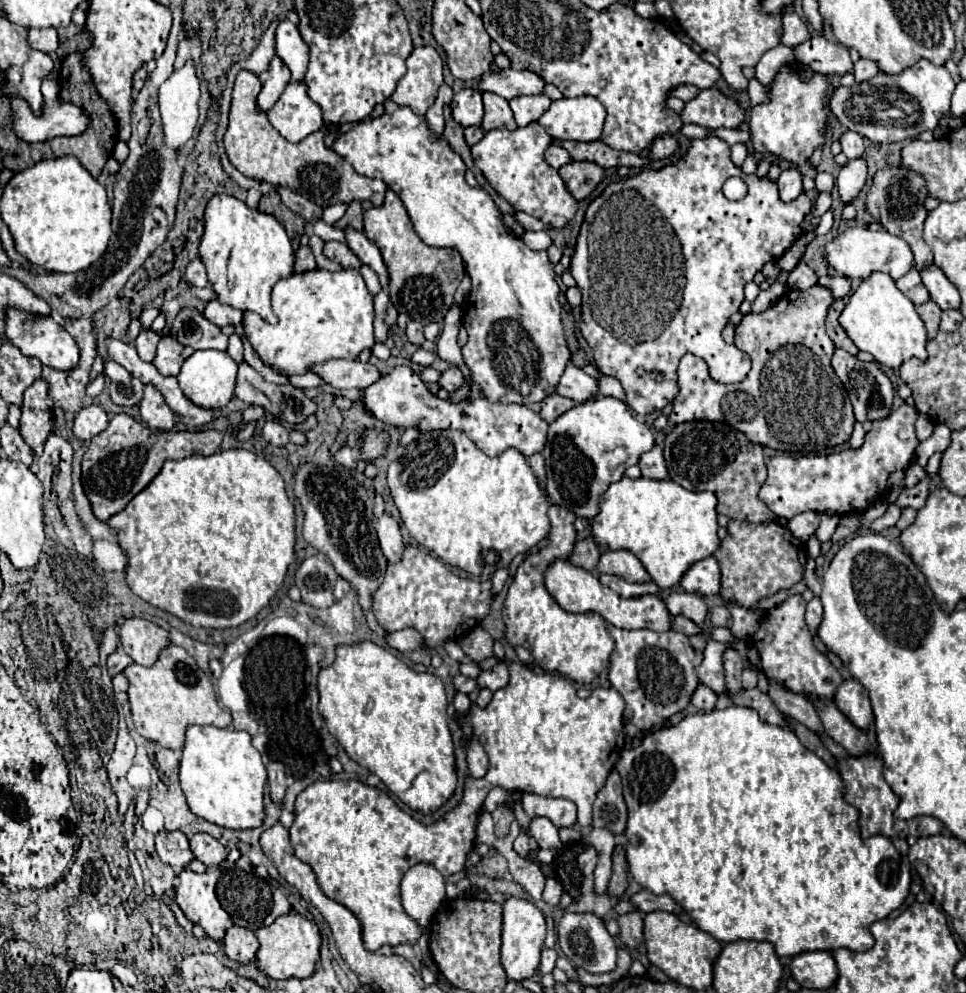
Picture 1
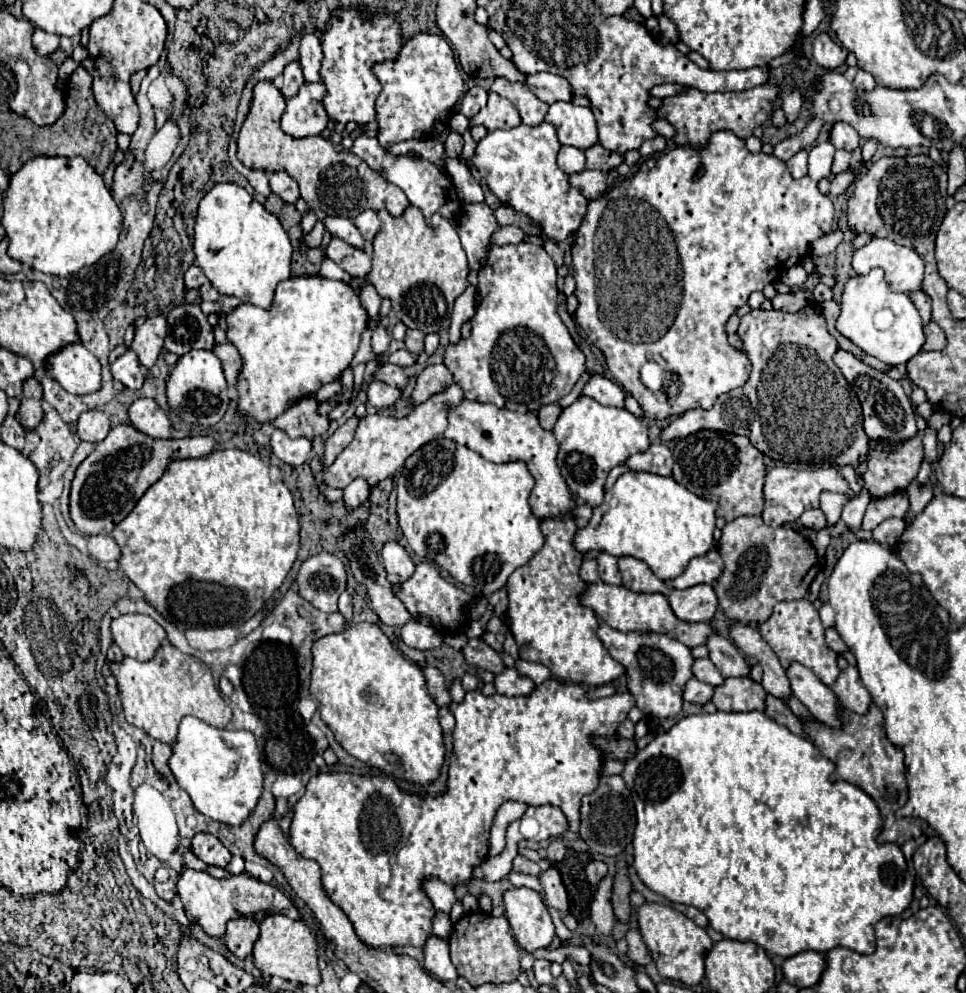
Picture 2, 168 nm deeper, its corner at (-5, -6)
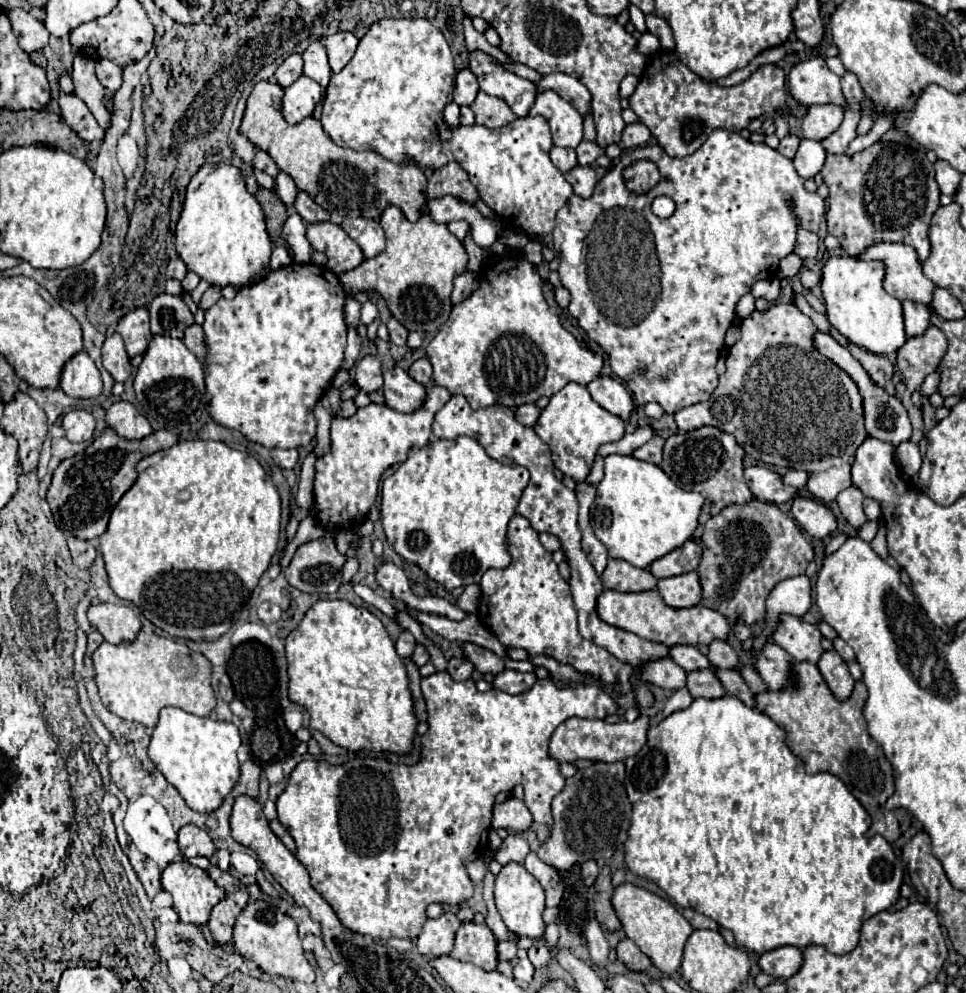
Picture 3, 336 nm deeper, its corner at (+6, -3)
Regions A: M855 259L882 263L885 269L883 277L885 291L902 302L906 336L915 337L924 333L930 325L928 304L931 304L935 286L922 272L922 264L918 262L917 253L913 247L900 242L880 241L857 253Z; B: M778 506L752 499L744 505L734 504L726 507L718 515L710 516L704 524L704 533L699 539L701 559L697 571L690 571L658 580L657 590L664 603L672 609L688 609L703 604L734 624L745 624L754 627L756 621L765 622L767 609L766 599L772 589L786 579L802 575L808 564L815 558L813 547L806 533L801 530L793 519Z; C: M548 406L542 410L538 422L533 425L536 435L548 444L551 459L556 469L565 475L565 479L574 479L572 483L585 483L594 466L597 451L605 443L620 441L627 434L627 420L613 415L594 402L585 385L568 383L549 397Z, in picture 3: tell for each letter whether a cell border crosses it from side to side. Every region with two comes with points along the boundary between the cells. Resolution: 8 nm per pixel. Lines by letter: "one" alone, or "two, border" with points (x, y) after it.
A: two, border (902, 302), (905, 299), (909, 299), (927, 306)
B: two, border (697, 571), (702, 591), (701, 603)
C: one

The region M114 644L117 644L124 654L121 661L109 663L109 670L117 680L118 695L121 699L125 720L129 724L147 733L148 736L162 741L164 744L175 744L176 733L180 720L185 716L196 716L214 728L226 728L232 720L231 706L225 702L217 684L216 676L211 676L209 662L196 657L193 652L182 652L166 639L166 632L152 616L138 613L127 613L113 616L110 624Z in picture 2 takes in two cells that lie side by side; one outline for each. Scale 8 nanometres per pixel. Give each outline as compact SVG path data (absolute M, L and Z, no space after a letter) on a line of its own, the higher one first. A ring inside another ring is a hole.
M127 613L113 616L110 624L114 644L124 656L139 661L151 660L157 649L166 640L166 632L152 616Z
M167 639L162 642L151 660L139 661L124 656L121 661L110 662L109 670L117 680L116 687L118 687L123 712L125 712L125 720L147 733L148 736L169 745L175 744L180 720L187 715L196 716L196 718L205 721L214 728L226 728L230 720L232 720L231 706L221 696L221 692L219 692L219 688L215 684L217 678L211 676L211 668L207 664L209 664L207 660L199 659L193 652L182 652L173 646L171 642L168 642Z

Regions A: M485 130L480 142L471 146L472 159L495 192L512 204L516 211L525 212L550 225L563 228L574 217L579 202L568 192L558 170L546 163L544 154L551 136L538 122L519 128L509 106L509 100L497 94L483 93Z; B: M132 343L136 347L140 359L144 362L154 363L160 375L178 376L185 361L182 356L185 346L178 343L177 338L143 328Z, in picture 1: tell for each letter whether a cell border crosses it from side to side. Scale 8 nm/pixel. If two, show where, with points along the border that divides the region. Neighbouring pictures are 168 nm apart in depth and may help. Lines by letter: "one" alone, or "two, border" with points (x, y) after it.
A: two, border (516, 126), (511, 130), (500, 128), (490, 129), (485, 132)
B: two, border (161, 334), (156, 344), (153, 362)

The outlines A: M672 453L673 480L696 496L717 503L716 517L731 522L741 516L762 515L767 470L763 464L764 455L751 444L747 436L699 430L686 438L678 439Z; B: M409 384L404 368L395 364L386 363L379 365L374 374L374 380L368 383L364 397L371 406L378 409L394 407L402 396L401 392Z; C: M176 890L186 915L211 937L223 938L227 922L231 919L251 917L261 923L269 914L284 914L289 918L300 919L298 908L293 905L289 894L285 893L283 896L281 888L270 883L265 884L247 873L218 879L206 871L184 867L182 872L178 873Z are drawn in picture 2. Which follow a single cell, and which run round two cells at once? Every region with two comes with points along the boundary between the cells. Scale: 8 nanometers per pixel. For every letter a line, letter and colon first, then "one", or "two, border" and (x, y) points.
A: one
B: two, border (374, 379), (380, 379), (401, 391)
C: one

